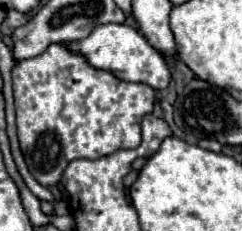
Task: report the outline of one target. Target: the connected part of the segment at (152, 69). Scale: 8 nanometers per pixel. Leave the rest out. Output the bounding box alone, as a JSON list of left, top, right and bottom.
[68,24,170,90]

